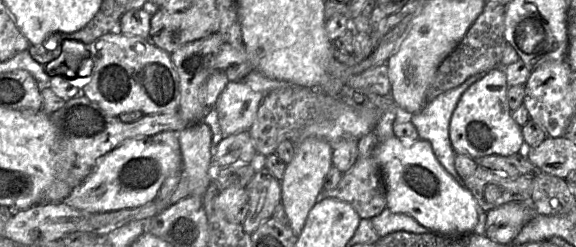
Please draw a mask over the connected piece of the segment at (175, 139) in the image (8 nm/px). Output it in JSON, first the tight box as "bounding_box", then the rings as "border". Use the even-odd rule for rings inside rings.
{"bounding_box":[62,131,180,212],"border":[[[165,131],[149,137],[134,137],[101,156],[87,177],[62,202],[86,212],[140,207],[154,201],[165,179],[180,172],[179,132]]]}

